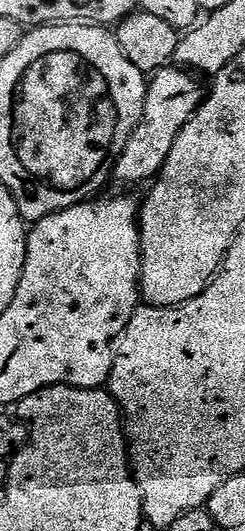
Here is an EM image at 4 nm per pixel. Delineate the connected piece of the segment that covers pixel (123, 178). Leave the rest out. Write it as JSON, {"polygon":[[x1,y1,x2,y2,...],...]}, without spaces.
{"polygon":[[177,65,161,68,148,80,145,89,145,108,136,129,131,133,123,153,113,167,112,182,121,187,137,187,140,183,148,184,156,180,157,174,167,161,167,153,171,153,171,145,175,145,175,137,191,121,203,98,203,87,197,84,198,76]]}

